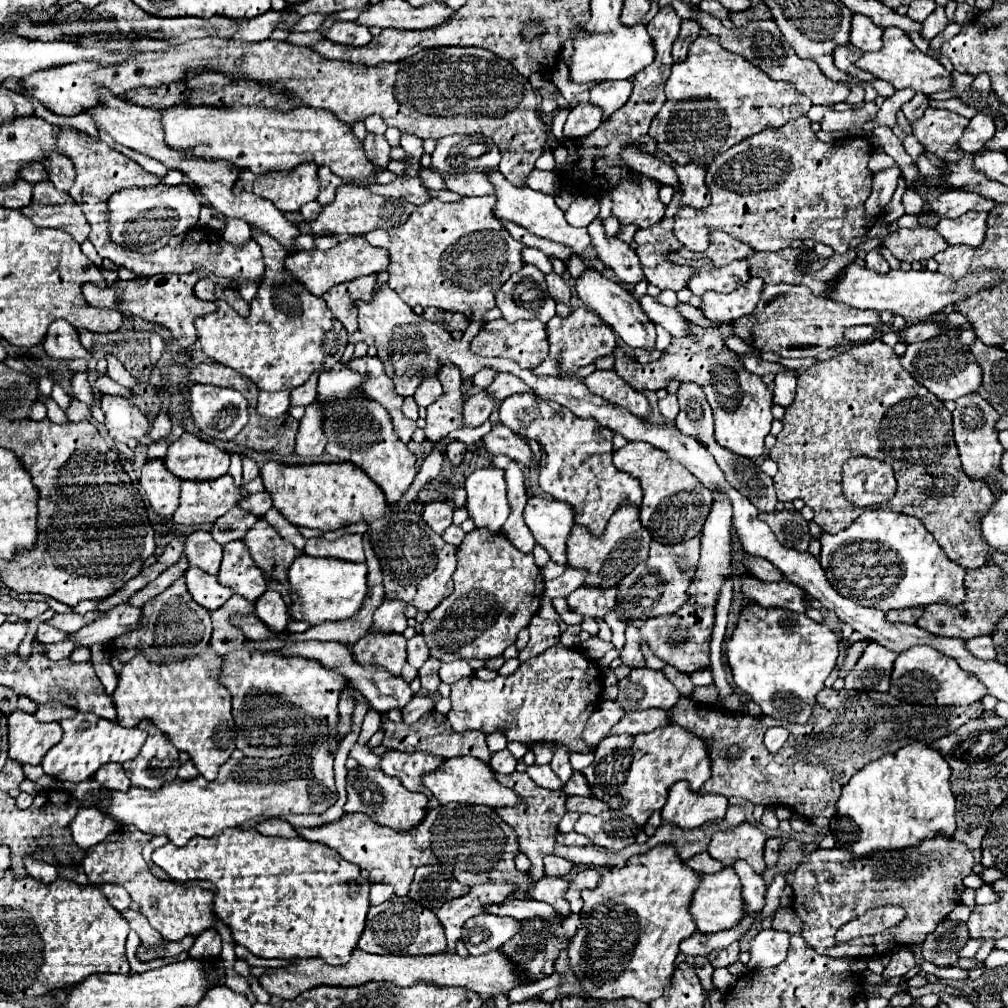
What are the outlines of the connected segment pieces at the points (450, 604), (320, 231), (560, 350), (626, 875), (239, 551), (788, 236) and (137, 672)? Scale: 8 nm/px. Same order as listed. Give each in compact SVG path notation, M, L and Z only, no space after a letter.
M475 528L457 548L457 570L453 572L455 590L421 626L431 656L443 662L457 658L493 658L513 646L517 634L537 614L543 598L543 576L533 554L519 552L503 532Z
M343 182L337 188L335 200L325 204L321 208L321 212L317 214L315 220L311 220L311 232L315 236L323 236L323 234L353 234L353 236L363 236L375 228L391 228L399 222L405 222L405 218L409 218L409 214L415 210L413 204L409 204L403 198L385 198L385 196L377 196L373 194L367 186L361 184L347 184Z
M583 306L575 308L565 318L553 316L547 322L547 336L549 336L549 358L543 360L539 366L531 368L537 376L563 376L567 372L575 372L581 366L593 364L595 358L607 356L615 346L613 330L595 312L591 312Z
M663 842L645 854L633 856L633 860L629 858L629 862L621 868L609 868L609 872L603 872L597 888L583 890L581 896L585 906L581 910L581 926L569 942L569 964L589 996L605 1000L633 996L641 1002L661 996L661 992L669 986L669 976L675 970L679 942L697 930L695 920L689 914L689 906L701 876L701 872L695 872L677 856L677 848L673 844Z
M243 540L223 546L223 562L217 578L221 584L233 588L235 594L247 598L249 602L255 602L267 590L263 570L249 556L247 544Z
M807 116L789 120L779 128L765 128L749 140L741 140L733 148L715 156L707 166L707 186L711 190L709 208L681 206L673 218L673 234L691 252L703 254L709 248L709 238L713 232L721 230L733 238L749 244L753 250L781 250L795 238L811 238L831 246L837 254L849 250L849 242L855 236L865 236L869 232L871 218L865 216L865 200L871 192L873 174L867 162L873 154L869 138L845 136L833 140L831 144L821 142L811 130L811 120Z
M211 646L205 648L199 656L177 660L171 664L155 664L145 654L133 656L125 662L121 674L117 676L117 688L111 694L111 700L117 710L117 720L123 726L137 726L143 718L155 722L167 738L175 744L177 750L183 750L191 756L191 762L205 780L215 780L219 766L235 750L235 722L231 716L231 692L221 684L221 666L223 656L219 656Z

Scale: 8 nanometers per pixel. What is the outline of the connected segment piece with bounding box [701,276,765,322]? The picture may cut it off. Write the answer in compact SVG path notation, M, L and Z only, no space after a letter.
M753 276L749 278L747 284L739 286L729 294L705 292L703 304L701 304L703 316L709 318L711 322L731 322L731 320L743 318L755 310L757 302L761 300L763 286L765 286L763 278Z

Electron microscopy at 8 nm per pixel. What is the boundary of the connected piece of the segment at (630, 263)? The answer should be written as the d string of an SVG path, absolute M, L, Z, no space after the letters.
M595 218L587 226L587 230L589 230L591 242L597 250L597 258L605 266L609 266L621 282L637 284L639 280L643 280L643 272L641 272L641 264L637 260L637 254L619 238L609 238L605 234L601 218Z

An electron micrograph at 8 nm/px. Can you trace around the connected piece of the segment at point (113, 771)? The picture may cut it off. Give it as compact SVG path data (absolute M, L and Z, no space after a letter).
M105 764L105 768L101 768L101 772L97 772L95 780L99 782L99 786L107 788L107 790L121 790L125 792L131 782L123 772L121 764Z

